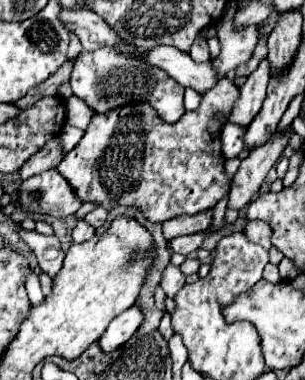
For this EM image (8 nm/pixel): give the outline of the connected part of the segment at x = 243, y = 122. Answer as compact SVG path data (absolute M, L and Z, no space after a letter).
M263 61L259 69L253 71L247 77L247 83L239 89L239 99L235 101L229 123L239 125L239 127L249 127L249 123L261 111L261 105L265 101L267 83L269 83L269 65L267 61Z

